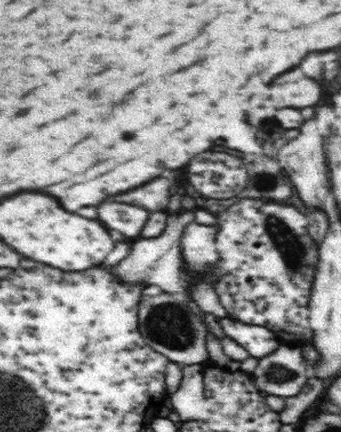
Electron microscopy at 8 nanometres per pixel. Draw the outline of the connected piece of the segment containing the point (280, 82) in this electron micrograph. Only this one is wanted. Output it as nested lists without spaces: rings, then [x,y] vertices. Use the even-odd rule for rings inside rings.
[[[300,68],[280,74],[270,86],[274,106],[314,106],[322,98],[322,84],[302,74]]]

